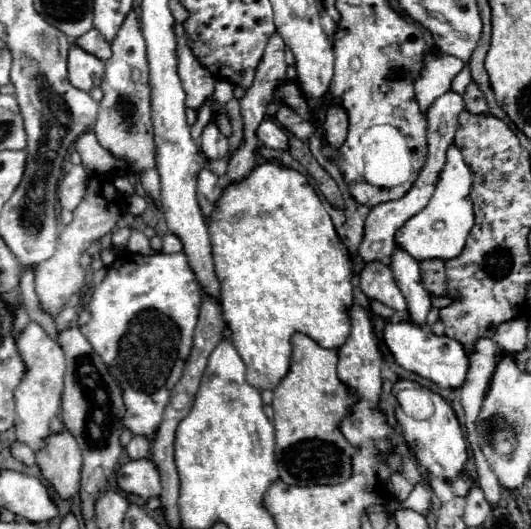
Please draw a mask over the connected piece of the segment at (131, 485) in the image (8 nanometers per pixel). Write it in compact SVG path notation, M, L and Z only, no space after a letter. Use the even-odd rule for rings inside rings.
M152 459L128 461L118 469L118 487L126 493L134 493L142 499L160 495L160 473Z

